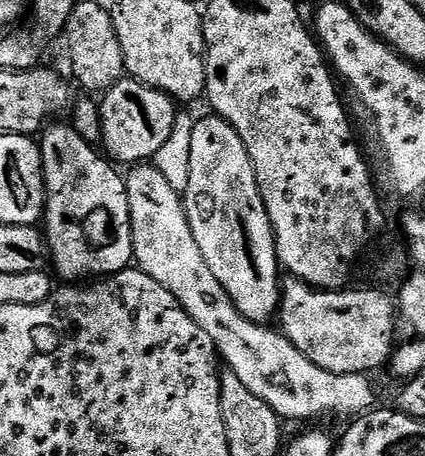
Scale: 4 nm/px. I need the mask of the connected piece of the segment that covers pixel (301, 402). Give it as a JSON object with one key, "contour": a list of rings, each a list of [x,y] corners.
{"contour":[[[146,162],[133,165],[127,172],[124,179],[130,207],[133,263],[148,274],[148,278],[156,278],[156,282],[176,298],[178,307],[200,326],[213,351],[222,355],[225,367],[236,374],[260,402],[266,402],[283,421],[308,420],[324,412],[339,412],[354,418],[375,407],[374,384],[369,375],[332,374],[300,354],[281,331],[254,324],[240,315],[220,282],[216,282],[212,270],[208,270],[204,254],[200,254],[200,246],[196,246],[196,238],[192,238],[179,189],[172,187],[156,166]]]}

